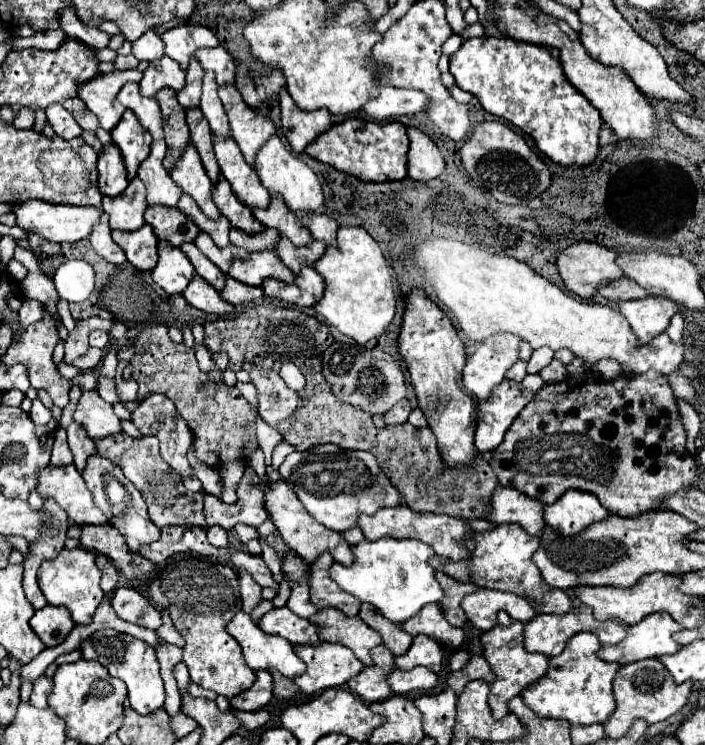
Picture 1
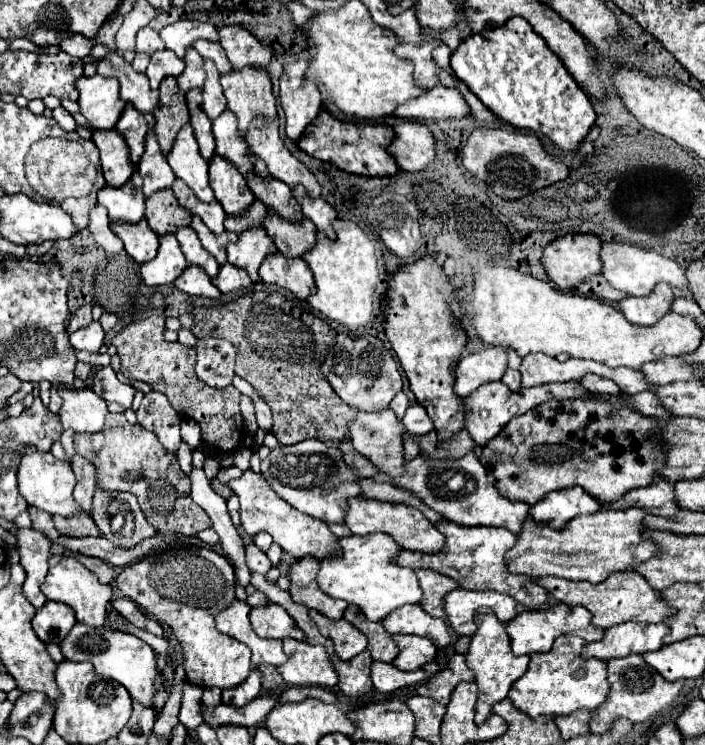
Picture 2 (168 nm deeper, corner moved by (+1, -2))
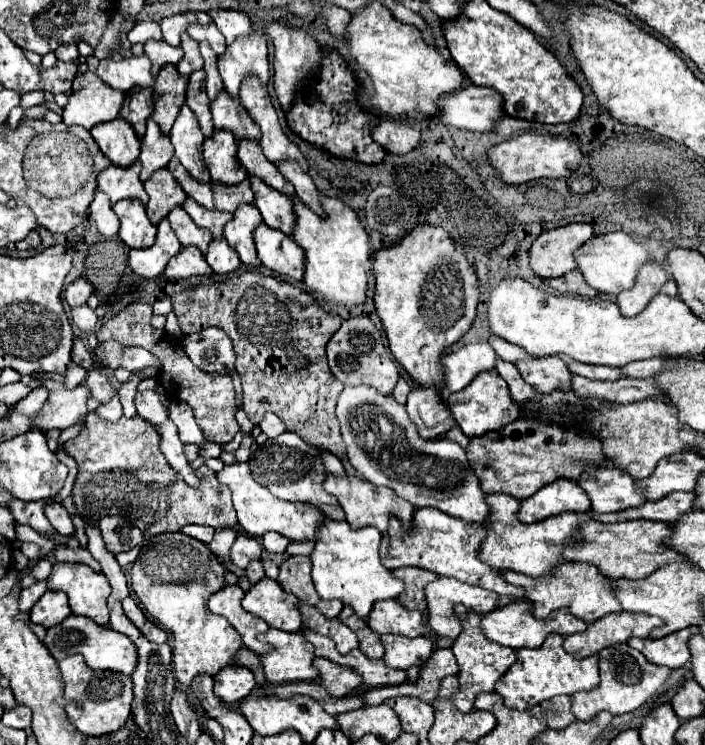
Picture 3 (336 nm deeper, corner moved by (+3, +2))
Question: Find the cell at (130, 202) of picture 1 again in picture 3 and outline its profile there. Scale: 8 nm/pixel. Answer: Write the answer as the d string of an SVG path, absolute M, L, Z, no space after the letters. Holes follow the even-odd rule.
M134 162L132 166L116 166L110 164L98 174L98 188L110 196L110 202L116 204L124 198L138 198L142 204L148 202L146 190L140 180L140 164Z

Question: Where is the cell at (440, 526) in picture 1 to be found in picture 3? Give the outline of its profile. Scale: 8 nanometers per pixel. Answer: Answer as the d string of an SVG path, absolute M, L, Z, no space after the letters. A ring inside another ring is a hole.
M328 474L324 484L326 492L334 494L340 502L340 506L344 508L346 512L346 520L348 524L358 530L358 528L364 528L364 526L374 526L378 528L382 534L386 534L388 530L388 516L398 516L402 520L402 526L408 528L412 524L412 514L414 514L414 506L406 500L402 500L400 496L396 496L390 488L380 488L380 486L374 486L358 476L334 476L334 474Z

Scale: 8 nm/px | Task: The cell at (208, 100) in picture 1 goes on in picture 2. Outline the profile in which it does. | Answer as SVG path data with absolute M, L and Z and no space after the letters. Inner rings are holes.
M204 60L204 70L206 70L206 82L202 88L202 96L204 96L202 108L210 120L216 120L226 110L226 98L222 94L222 86L218 82L220 74L218 74L216 66L212 64L212 60Z

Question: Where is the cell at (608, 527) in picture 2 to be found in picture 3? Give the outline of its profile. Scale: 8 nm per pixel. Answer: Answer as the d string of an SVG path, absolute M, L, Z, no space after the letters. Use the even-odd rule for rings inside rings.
M490 494L486 496L486 504L490 504L490 520L486 522L486 540L480 546L478 558L496 570L514 570L528 576L542 576L552 572L558 562L562 562L560 554L566 544L572 544L578 538L576 526L592 520L588 512L584 514L558 514L538 524L524 524L516 518L518 500L508 494Z

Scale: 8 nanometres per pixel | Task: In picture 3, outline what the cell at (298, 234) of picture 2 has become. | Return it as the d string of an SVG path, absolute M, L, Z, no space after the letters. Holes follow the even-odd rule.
M248 176L250 186L254 188L254 206L260 210L262 220L266 226L282 230L284 234L290 234L294 228L294 212L292 212L292 204L290 198L280 194L278 190L270 188L268 184L264 184L262 180Z

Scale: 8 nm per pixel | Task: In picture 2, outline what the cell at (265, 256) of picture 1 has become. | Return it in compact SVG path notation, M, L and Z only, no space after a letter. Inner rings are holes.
M252 228L244 232L236 244L228 244L226 252L228 252L228 262L236 268L246 270L252 282L258 280L260 264L268 256L278 254L278 250L274 248L274 242L264 232L264 228Z

